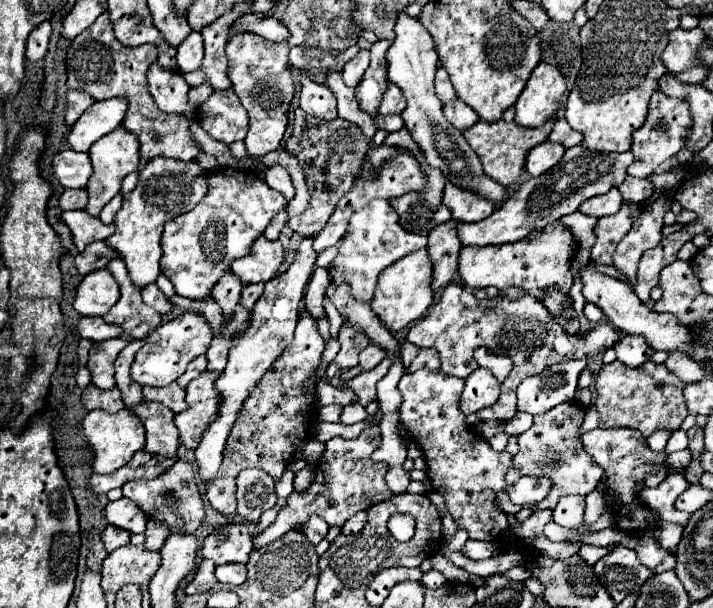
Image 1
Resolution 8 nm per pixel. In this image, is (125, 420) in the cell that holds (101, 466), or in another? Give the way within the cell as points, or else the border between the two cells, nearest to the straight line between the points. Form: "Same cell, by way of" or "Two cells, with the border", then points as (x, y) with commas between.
Same cell, by way of (120, 444)

